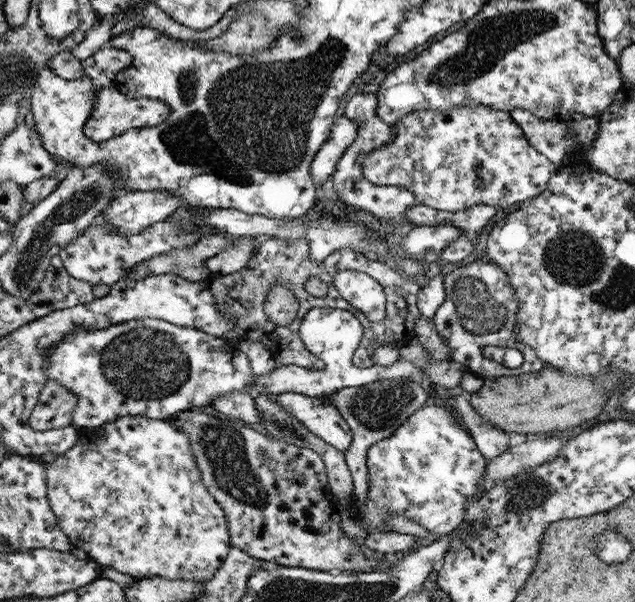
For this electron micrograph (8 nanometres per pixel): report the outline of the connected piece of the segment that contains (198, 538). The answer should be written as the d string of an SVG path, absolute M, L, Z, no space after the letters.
M121 417L101 427L93 429L85 428L79 438L79 446L58 455L53 462L47 464L47 497L60 527L64 530L65 536L71 541L73 548L83 550L90 560L99 563L103 568L111 567L119 573L127 573L133 578L145 579L145 577L165 577L165 579L183 579L183 581L209 581L217 569L223 565L228 557L231 541L231 525L228 523L224 509L217 504L217 501L209 494L209 491L200 481L199 469L193 457L193 449L189 443L187 433L179 431L173 423L161 419L149 419L147 417Z

